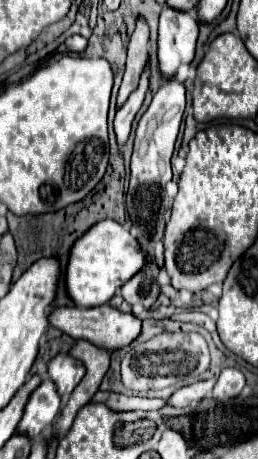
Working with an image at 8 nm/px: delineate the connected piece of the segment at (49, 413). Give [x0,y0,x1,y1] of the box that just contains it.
[16,380,60,440]

